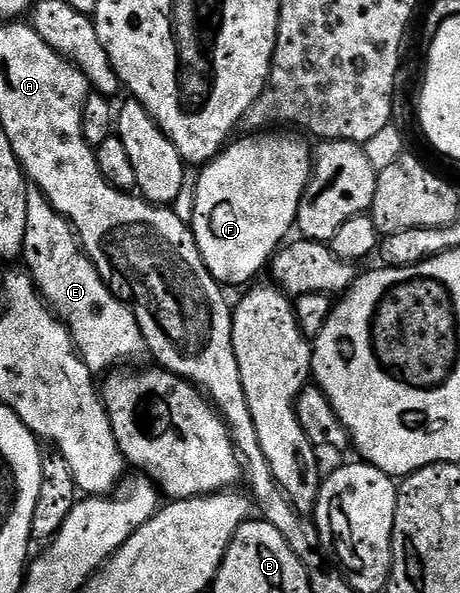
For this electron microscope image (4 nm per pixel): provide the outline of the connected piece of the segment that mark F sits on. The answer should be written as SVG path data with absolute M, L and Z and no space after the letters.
M252 133L249 139L237 138L199 172L190 226L206 269L221 285L229 283L232 287L243 288L251 284L251 279L271 264L272 256L296 227L298 205L312 179L314 155L310 147L308 151L307 145L292 135L295 134Z

